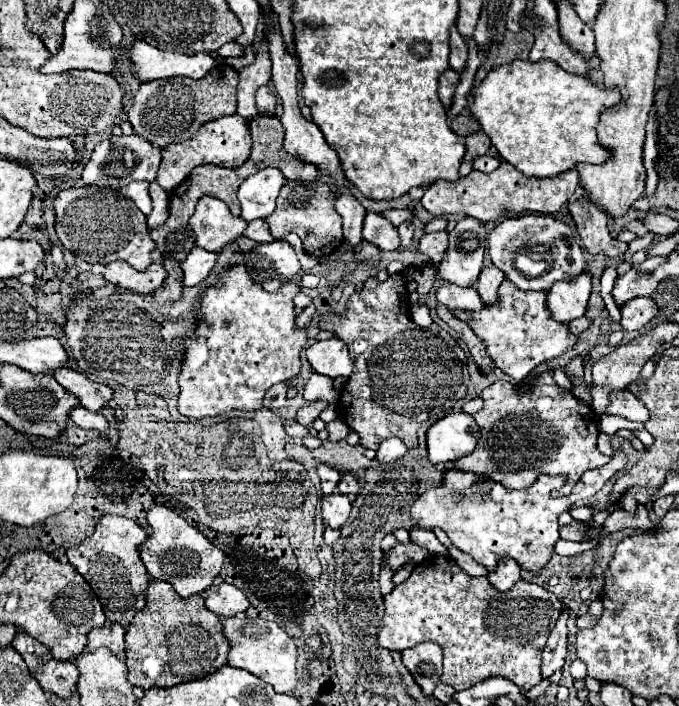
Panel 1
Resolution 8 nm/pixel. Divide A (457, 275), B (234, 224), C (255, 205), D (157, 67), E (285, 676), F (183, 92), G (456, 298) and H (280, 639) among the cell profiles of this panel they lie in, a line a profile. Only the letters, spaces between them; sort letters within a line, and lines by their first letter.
A
B
C
D
E H
F
G

